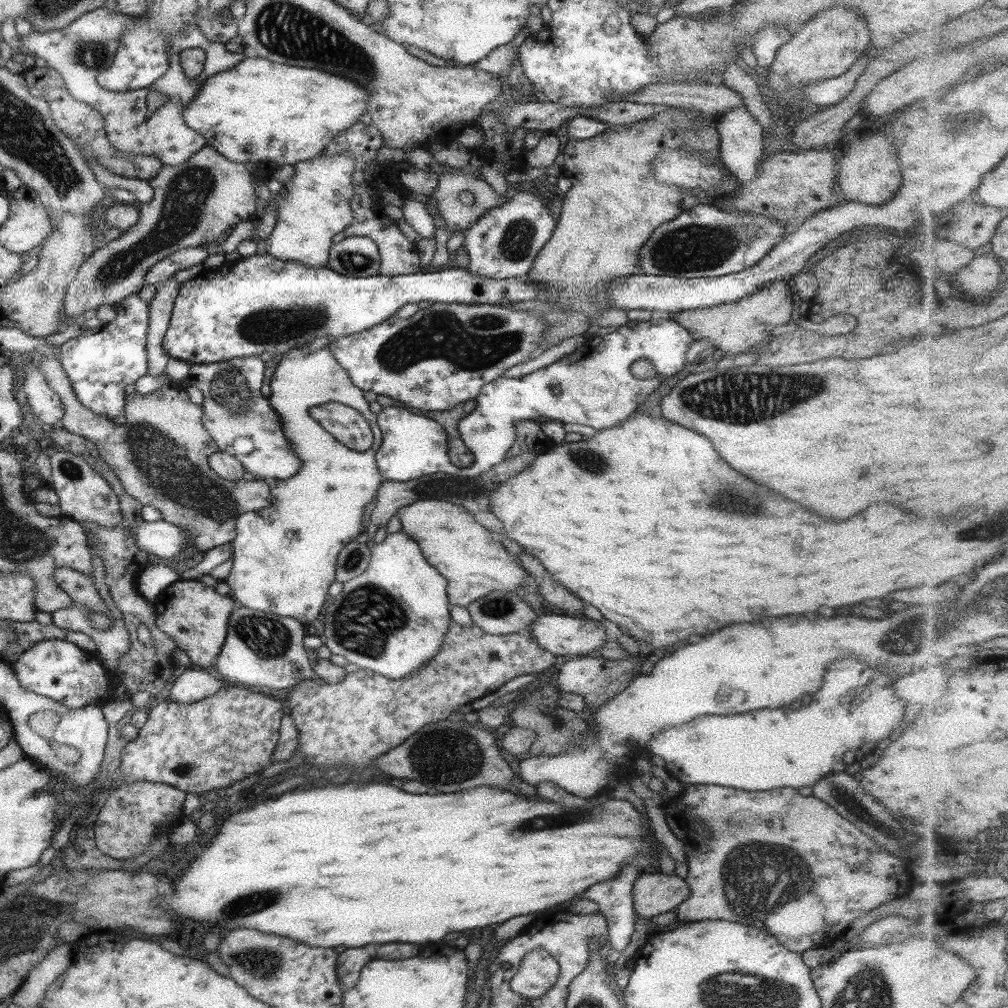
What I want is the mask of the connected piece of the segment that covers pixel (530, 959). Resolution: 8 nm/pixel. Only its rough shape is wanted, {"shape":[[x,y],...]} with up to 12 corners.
{"shape":[[543,948],[519,960],[507,986],[539,998],[555,984],[557,961]]}

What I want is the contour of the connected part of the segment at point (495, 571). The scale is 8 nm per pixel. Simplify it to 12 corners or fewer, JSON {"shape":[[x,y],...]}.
{"shape":[[401,506],[400,530],[451,606],[529,576],[463,507]]}

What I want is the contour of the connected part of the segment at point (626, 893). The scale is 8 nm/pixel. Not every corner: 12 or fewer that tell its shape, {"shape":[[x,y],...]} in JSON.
{"shape":[[633,866],[591,886],[592,900],[607,921],[607,942],[619,953],[634,931]]}

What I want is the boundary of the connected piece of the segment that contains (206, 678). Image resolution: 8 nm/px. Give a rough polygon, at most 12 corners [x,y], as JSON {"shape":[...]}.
{"shape":[[184,668],[168,701],[191,704],[222,686],[203,668]]}

